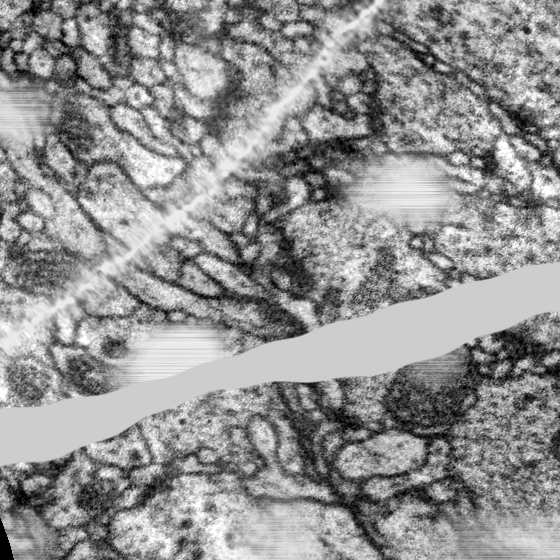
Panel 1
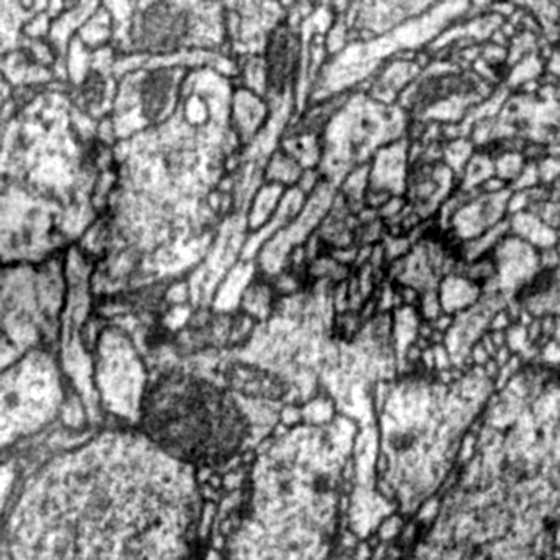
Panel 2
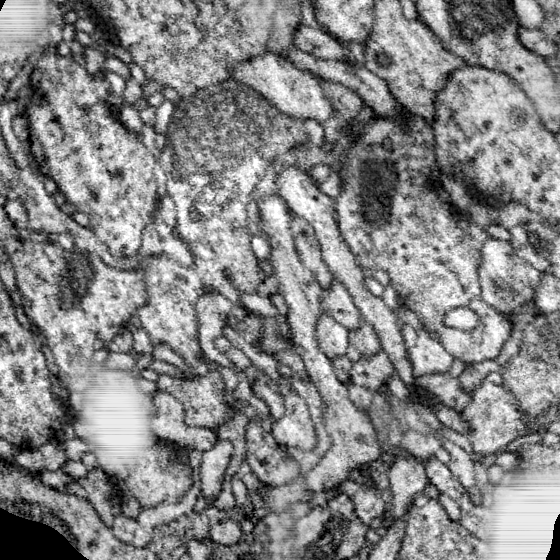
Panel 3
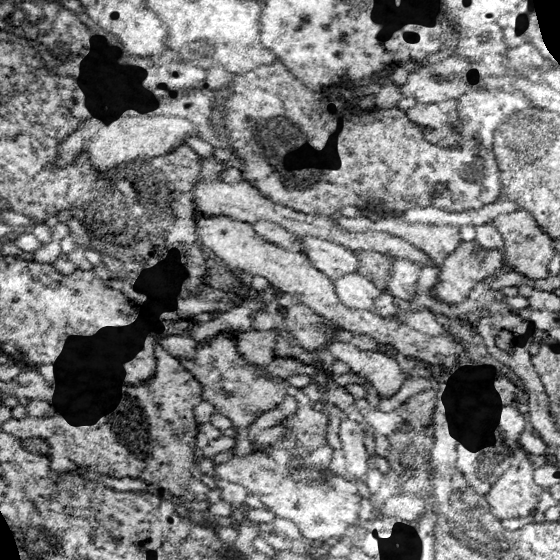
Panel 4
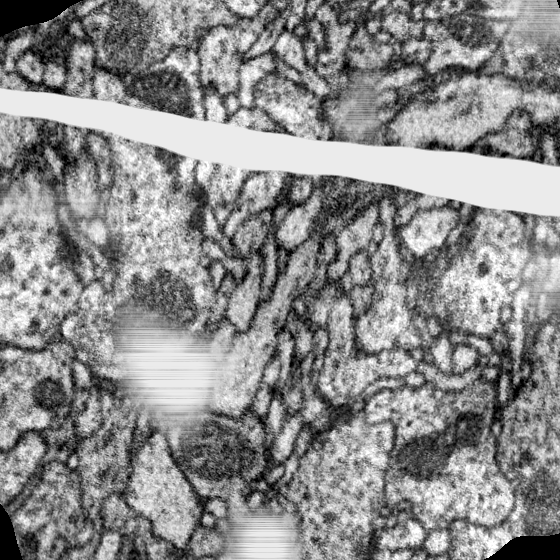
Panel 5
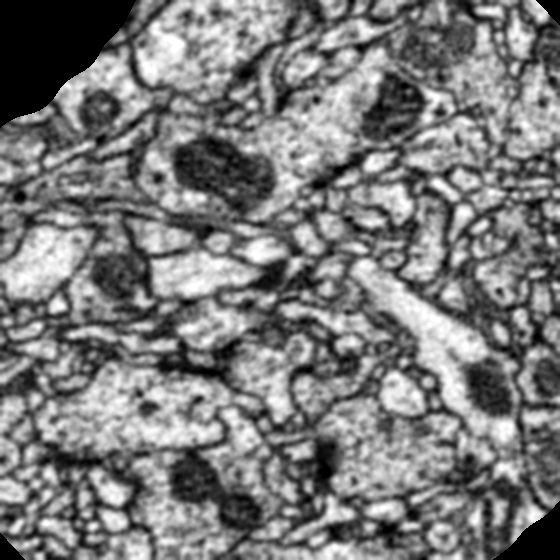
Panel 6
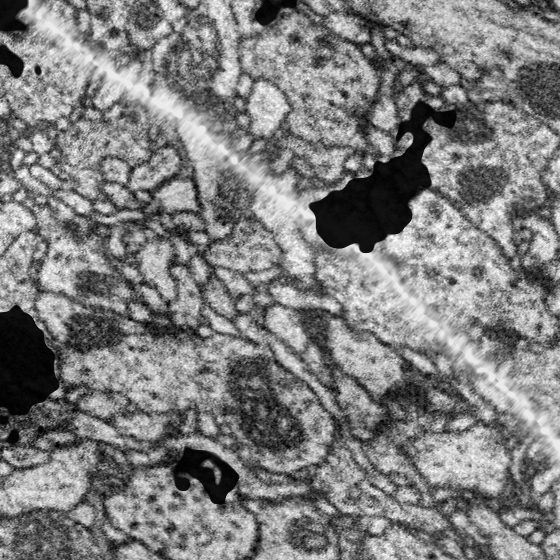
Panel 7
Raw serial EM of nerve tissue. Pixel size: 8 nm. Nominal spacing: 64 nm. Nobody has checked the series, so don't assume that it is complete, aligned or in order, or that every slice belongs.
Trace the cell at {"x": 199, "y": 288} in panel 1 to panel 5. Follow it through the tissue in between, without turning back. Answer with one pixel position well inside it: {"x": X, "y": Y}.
{"x": 246, "y": 294}

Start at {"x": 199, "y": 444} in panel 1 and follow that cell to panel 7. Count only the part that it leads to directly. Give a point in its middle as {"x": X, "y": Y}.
{"x": 279, "y": 426}

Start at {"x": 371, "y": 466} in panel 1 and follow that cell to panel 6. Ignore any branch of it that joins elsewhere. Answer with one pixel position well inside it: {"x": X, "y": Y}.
{"x": 48, "y": 255}

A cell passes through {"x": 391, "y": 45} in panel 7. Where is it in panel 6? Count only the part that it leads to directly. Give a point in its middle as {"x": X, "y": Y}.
{"x": 317, "y": 539}

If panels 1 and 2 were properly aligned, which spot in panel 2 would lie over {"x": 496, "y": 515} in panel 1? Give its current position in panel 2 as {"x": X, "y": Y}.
{"x": 51, "y": 479}

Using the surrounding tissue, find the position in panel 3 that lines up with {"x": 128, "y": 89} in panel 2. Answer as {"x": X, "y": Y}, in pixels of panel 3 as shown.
{"x": 525, "y": 275}

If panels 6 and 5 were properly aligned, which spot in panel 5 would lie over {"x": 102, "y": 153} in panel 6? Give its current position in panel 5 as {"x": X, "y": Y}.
{"x": 91, "y": 413}

